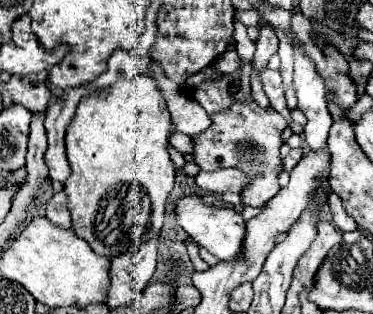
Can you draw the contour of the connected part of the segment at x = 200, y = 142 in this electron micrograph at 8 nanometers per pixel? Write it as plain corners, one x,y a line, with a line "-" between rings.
252,96
248,100
232,100
232,106
226,114
212,114
212,124
196,134
194,140
194,162
202,170
218,170
218,168
236,168
244,170
244,174
252,174
252,182
240,192
244,206
264,206
272,196
278,194
278,172
282,172
282,158
280,158
280,144
282,144
282,130
288,122
274,112
272,106
262,108
254,102

